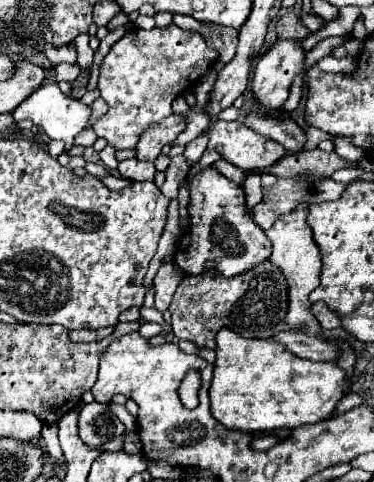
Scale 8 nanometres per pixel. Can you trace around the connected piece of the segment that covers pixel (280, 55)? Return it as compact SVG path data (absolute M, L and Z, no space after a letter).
M278 40L254 66L252 94L268 110L280 110L288 98L290 84L302 72L304 50L296 40Z

